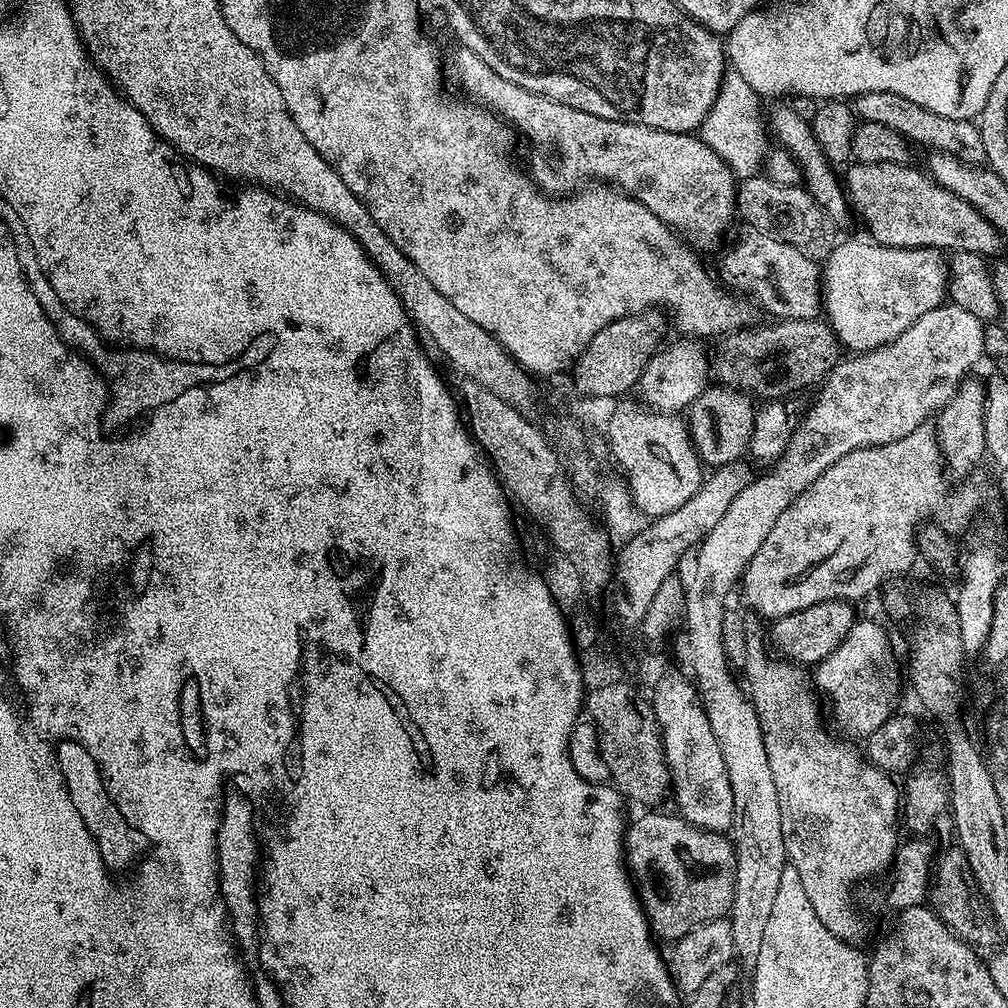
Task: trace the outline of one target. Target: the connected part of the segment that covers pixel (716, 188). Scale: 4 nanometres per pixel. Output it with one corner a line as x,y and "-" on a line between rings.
463,46
457,49
452,56
452,61
449,64
447,61
447,75
449,72
472,95
469,97
475,103
496,113
501,120
511,125
519,135
521,132
532,143
532,149
528,152
526,171
541,192
553,198
563,198
575,193
581,186
587,185
588,179
592,179
592,182
603,182
623,192
624,195
632,196
638,202
642,202
646,210
650,210
677,233
685,237
693,236
696,239
697,249
714,247
727,234
732,219
734,221
737,219
737,177
724,163
722,157
703,143
699,135
667,132
641,124
614,122
610,118
594,118
594,114
586,114
586,110
574,110
574,106
562,106
562,102
554,102
542,94
534,94
522,86
514,86
514,82
506,82
506,78
502,78
502,74
494,74
494,70
490,70
490,66
486,66
486,62
478,58
478,54

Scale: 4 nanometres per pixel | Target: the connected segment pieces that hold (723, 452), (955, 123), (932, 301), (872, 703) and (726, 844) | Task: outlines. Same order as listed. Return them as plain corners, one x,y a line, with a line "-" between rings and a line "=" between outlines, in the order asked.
709,386
693,404
686,409
688,436
692,439
694,450
700,456
701,465
715,470
735,464
745,459
748,443
752,441
752,431
758,411
753,397
738,388
=
874,90
855,97
854,112
863,122
878,122
878,126
890,126
890,130
898,130
898,134
902,134
913,145
929,144
929,149
954,154
954,158
963,164
985,163
982,134
972,120
942,118
942,114
934,114
918,106
918,102
910,102
910,98
902,98
902,94
890,94
886,90
=
841,239
822,264
822,308
832,332
852,354
894,342
948,295
948,260
941,249
891,248
863,239
=
857,619
856,625
842,638
838,650
815,665
814,684
832,703
836,724
852,742
867,738
897,711
896,695
900,692
900,672
892,661
892,644
888,632
872,620
=
644,810
636,821
627,825
624,833
624,858
630,869
630,875
634,881
636,894
640,898
640,904
644,907
644,914
648,917
648,927
653,937
659,938
661,941
675,942
682,939
686,934
690,934
690,930
694,930
694,926
702,926
702,922
710,922
727,917
732,910
732,899
734,898
734,884
736,882
736,847
732,844
731,839
727,835
718,832
707,832
698,826
694,826
690,822
686,822
683,816
668,812
656,812
660,810

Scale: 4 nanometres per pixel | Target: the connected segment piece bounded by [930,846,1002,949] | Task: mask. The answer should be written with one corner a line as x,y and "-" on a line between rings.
958,846
951,847
941,856
939,853
934,864
934,875
930,880
930,900
933,900
931,903
934,905
934,911
944,921
944,925
964,943
979,946
981,949
991,949
996,946
991,944
1001,943
1000,928
996,925
986,898
976,887
970,862
966,862
966,854

